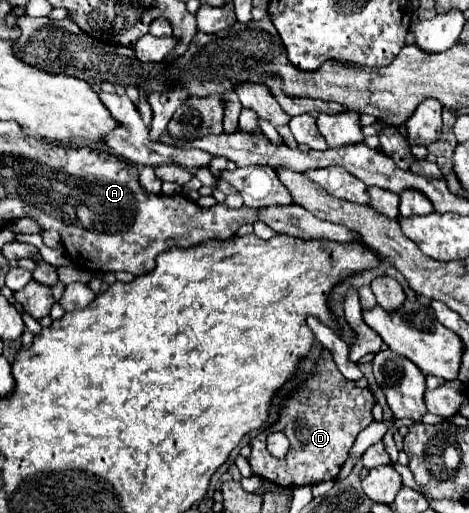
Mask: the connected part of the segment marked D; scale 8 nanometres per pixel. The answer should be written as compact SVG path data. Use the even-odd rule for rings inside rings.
M324 348L316 360L316 372L308 376L298 390L288 394L278 412L278 420L250 440L252 454L248 462L252 474L284 488L336 480L340 468L350 456L350 448L358 432L372 422L372 406L372 392L358 388L352 380L346 380L336 368L330 350ZM282 430L290 440L290 448L288 454L278 460L266 450L266 434Z

